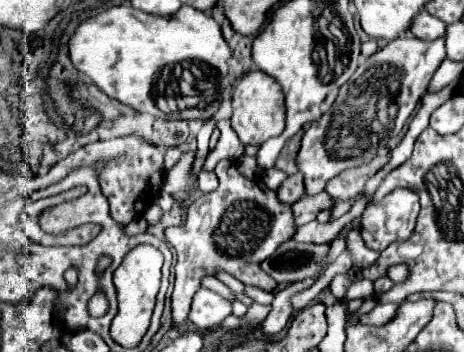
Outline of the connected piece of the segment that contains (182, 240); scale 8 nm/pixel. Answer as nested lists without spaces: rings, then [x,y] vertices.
[[[220,160],[214,172],[220,186],[214,192],[196,198],[188,206],[182,226],[170,226],[164,230],[166,240],[178,254],[176,284],[172,292],[172,322],[176,328],[188,320],[190,302],[200,288],[200,280],[210,276],[216,268],[224,268],[242,284],[260,286],[272,292],[278,284],[264,270],[260,270],[260,262],[268,258],[282,242],[292,238],[296,230],[290,206],[282,204],[276,192],[264,186],[264,182],[248,180],[230,160]]]

